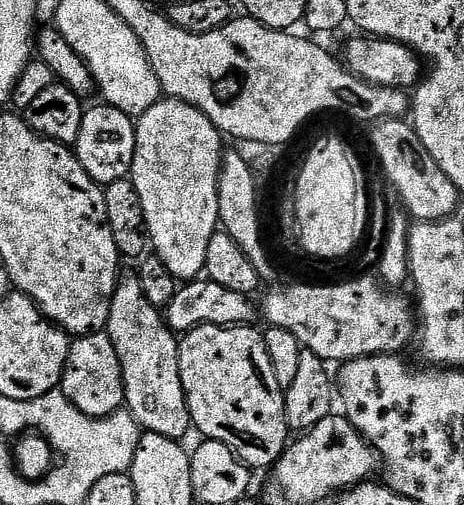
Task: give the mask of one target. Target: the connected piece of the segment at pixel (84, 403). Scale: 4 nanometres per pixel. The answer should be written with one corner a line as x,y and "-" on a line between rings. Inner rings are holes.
107,332
91,333
69,344
62,393
75,409
88,417
109,417
125,404
122,367
118,351
114,351
114,343
108,338

